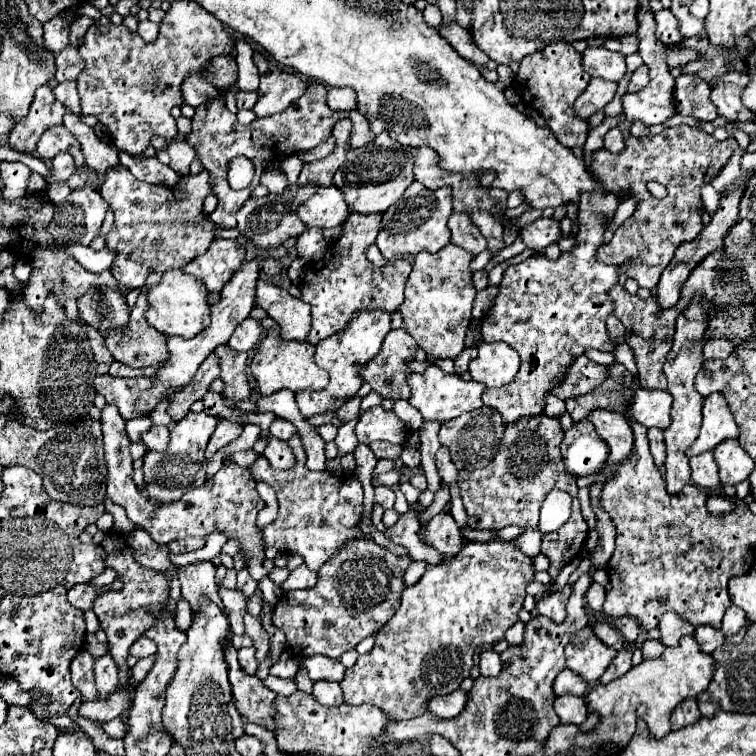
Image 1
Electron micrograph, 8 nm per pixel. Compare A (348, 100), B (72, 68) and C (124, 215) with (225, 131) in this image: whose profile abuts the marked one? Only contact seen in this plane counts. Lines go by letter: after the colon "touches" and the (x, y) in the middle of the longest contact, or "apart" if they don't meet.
A: touches (327, 103)
B: apart
C: touches (209, 179)

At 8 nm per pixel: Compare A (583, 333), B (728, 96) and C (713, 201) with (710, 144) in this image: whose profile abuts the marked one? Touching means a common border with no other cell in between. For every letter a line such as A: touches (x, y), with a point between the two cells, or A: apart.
A: touches (601, 261)
B: apart
C: touches (700, 192)

